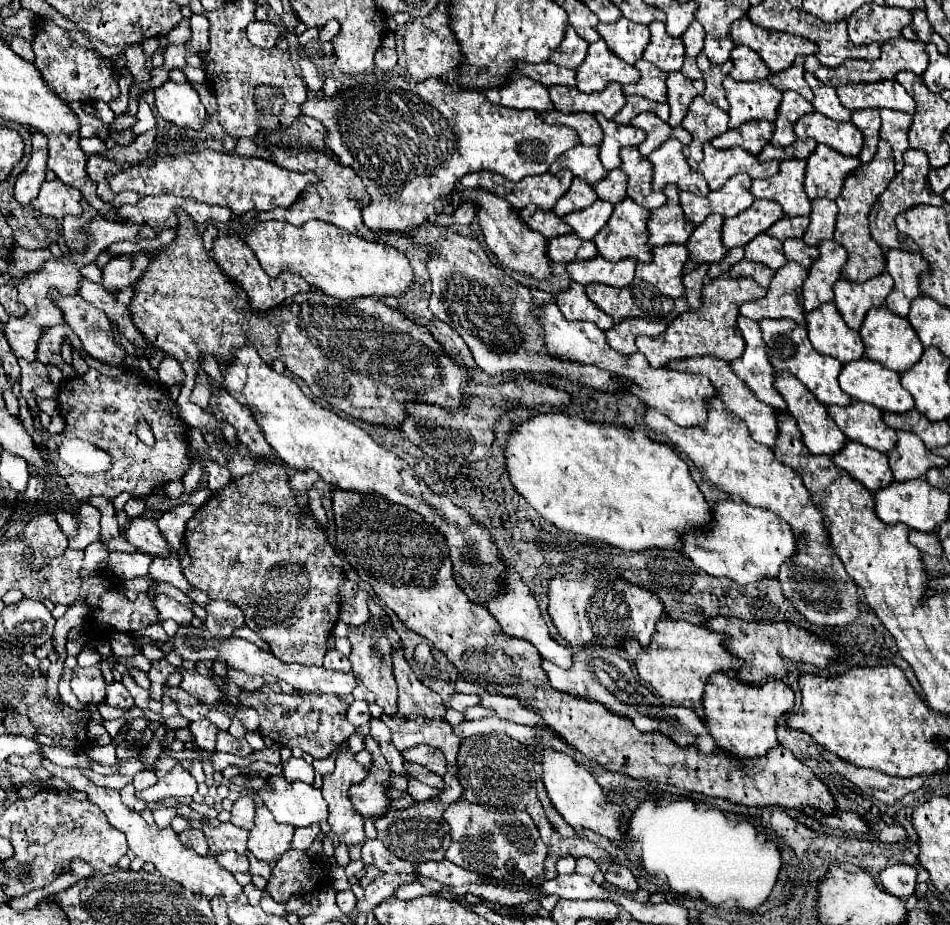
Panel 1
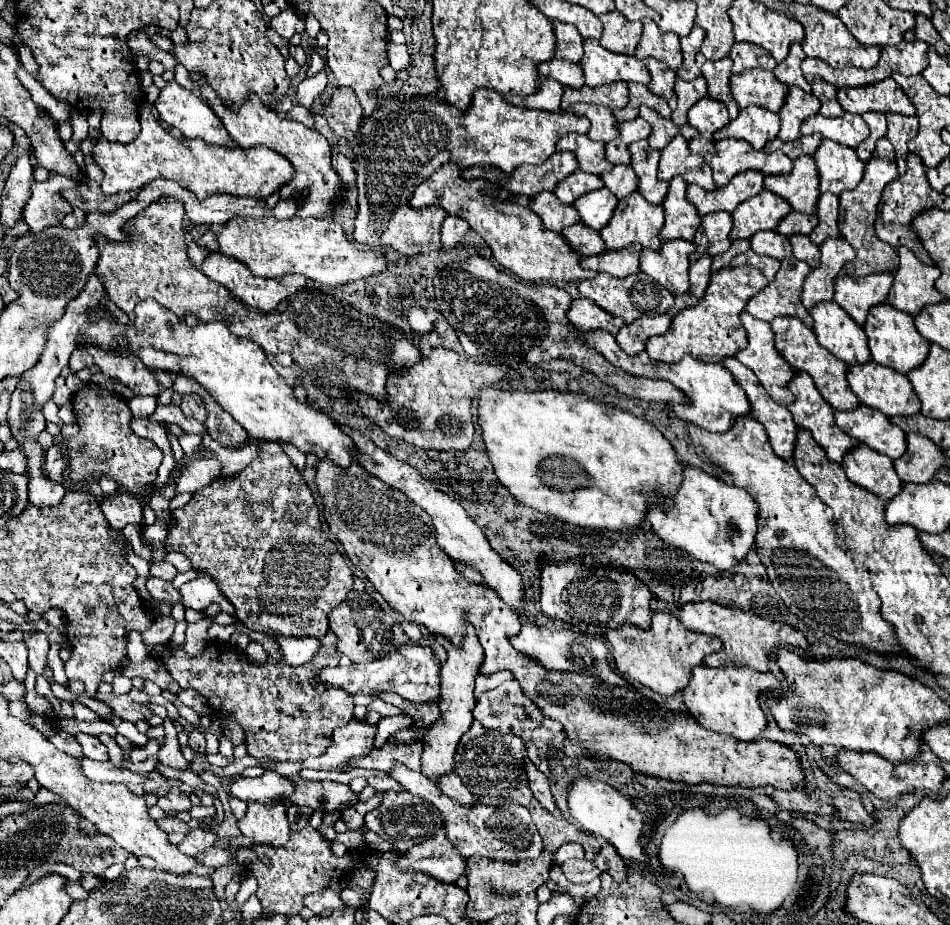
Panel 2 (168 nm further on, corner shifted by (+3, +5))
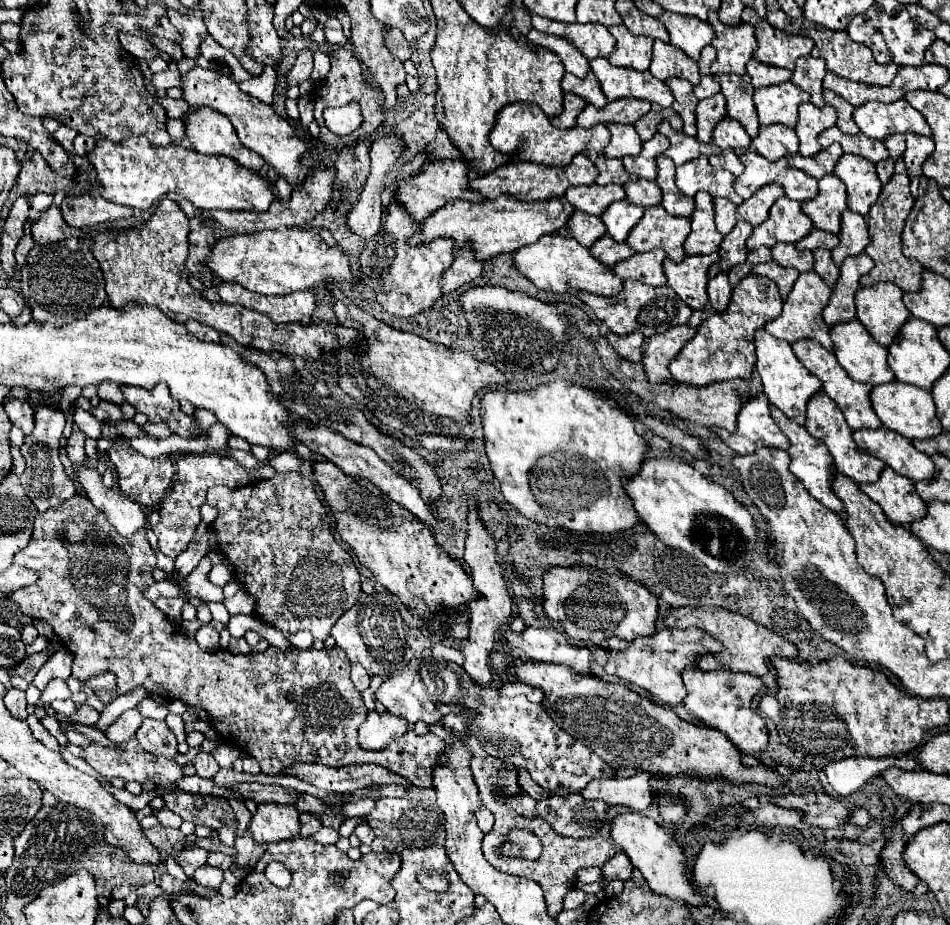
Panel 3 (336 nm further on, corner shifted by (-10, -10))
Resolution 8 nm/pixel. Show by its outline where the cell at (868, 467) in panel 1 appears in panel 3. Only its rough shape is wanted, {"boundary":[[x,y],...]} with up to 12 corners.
{"boundary":[[889,466],[873,484],[859,486],[891,524],[927,514],[913,480]]}

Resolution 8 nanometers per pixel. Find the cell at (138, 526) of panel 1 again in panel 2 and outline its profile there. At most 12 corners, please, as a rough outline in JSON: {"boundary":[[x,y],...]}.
{"boundary":[[118,493],[100,505],[112,529],[142,525],[142,505]]}

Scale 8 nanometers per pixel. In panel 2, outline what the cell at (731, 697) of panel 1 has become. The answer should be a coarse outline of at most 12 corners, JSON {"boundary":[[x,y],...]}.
{"boundary":[[748,667],[692,669],[684,689],[704,729],[754,741],[760,695],[780,687]]}

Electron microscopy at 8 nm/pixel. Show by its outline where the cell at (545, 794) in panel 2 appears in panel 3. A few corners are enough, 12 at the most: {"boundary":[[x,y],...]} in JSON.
{"boundary":[[516,768],[518,783],[535,800],[549,796],[527,770]]}

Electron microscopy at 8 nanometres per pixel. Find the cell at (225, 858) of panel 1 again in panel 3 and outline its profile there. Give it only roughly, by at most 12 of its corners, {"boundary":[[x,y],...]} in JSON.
{"boundary":[[205,864],[193,874],[199,886],[217,888],[223,870]]}

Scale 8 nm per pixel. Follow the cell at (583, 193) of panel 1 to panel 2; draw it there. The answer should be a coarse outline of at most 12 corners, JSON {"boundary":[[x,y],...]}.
{"boundary":[[574,171],[560,181],[556,197],[566,205],[600,189],[600,177]]}

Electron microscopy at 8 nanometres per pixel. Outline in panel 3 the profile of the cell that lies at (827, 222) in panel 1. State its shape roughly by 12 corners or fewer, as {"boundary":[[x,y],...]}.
{"boundary":[[845,210],[839,246],[831,250],[841,266],[869,244],[869,228],[857,212]]}

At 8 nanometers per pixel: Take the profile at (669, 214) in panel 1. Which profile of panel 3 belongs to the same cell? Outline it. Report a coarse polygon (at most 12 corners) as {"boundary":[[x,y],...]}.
{"boundary":[[697,192],[687,254],[713,254],[723,242],[713,196]]}

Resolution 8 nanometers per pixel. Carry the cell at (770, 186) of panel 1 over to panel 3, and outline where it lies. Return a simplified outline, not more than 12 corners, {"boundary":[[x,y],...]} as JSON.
{"boundary":[[829,174],[803,202],[815,228],[839,234],[845,184]]}

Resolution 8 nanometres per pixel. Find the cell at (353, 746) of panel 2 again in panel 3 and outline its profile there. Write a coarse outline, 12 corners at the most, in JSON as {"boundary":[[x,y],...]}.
{"boundary":[[369,712],[359,728],[363,748],[381,750],[407,732],[407,720]]}

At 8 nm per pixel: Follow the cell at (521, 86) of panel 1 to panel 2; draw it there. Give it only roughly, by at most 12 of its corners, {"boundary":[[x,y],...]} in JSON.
{"boundary":[[542,79],[532,95],[522,97],[528,109],[560,111],[564,87]]}

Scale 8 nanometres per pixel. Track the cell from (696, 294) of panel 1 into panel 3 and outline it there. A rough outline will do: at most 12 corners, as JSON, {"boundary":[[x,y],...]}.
{"boundary":[[725,272],[709,280],[709,302],[723,312],[731,298],[731,284]]}

